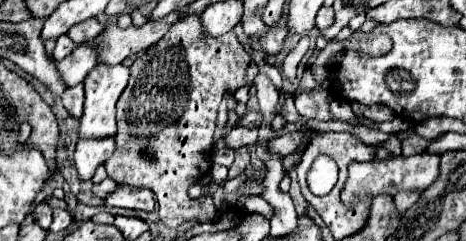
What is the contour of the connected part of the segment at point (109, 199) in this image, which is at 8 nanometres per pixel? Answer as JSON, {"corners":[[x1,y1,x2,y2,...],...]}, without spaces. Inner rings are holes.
{"corners":[[117,185,117,189,105,197,105,205,125,207,125,209,143,209,143,211,153,211,155,195,153,195,151,191,145,191,145,189,139,189,139,187]]}

